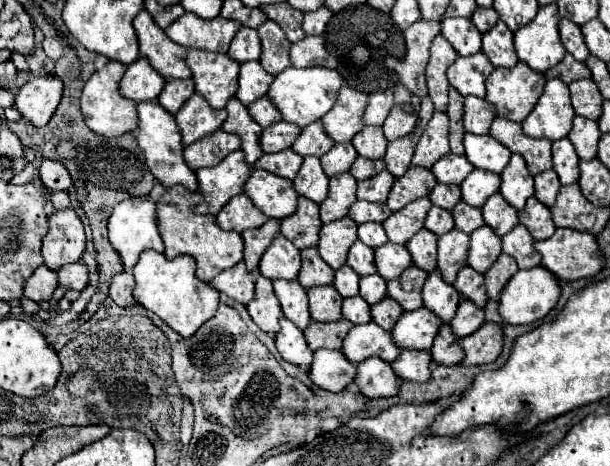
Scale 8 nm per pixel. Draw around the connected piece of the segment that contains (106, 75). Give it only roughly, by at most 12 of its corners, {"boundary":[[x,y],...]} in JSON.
{"boundary":[[109,61],[81,93],[91,131],[135,133],[137,103],[119,93],[125,65]]}

